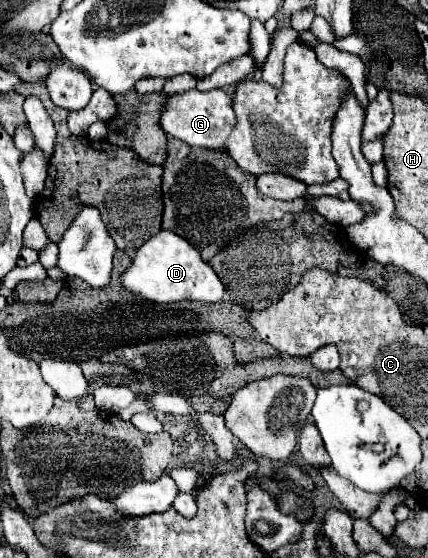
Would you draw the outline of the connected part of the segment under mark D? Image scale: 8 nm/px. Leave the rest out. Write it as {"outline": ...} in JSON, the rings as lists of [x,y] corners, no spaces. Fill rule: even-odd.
{"outline":[[[160,231],[156,237],[146,241],[138,251],[132,267],[122,275],[122,283],[132,293],[142,295],[154,303],[176,303],[176,301],[200,301],[218,303],[224,299],[224,285],[210,265],[200,259],[200,253],[182,237],[172,231]]]}

